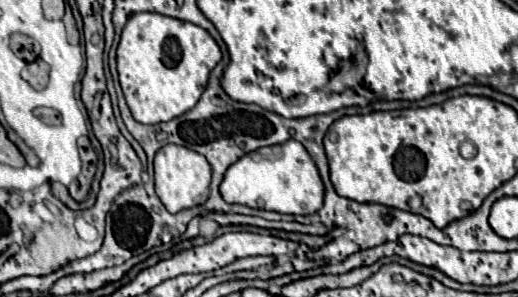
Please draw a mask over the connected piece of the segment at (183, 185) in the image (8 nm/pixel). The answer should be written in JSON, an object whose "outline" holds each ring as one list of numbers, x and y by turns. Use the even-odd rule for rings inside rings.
{"outline":[[178,144,162,146,154,156,156,194,162,200,162,204,166,206,166,210,172,214,206,202,206,198,210,194,210,174,212,174,210,164,202,154,198,154,190,148,182,148]]}

